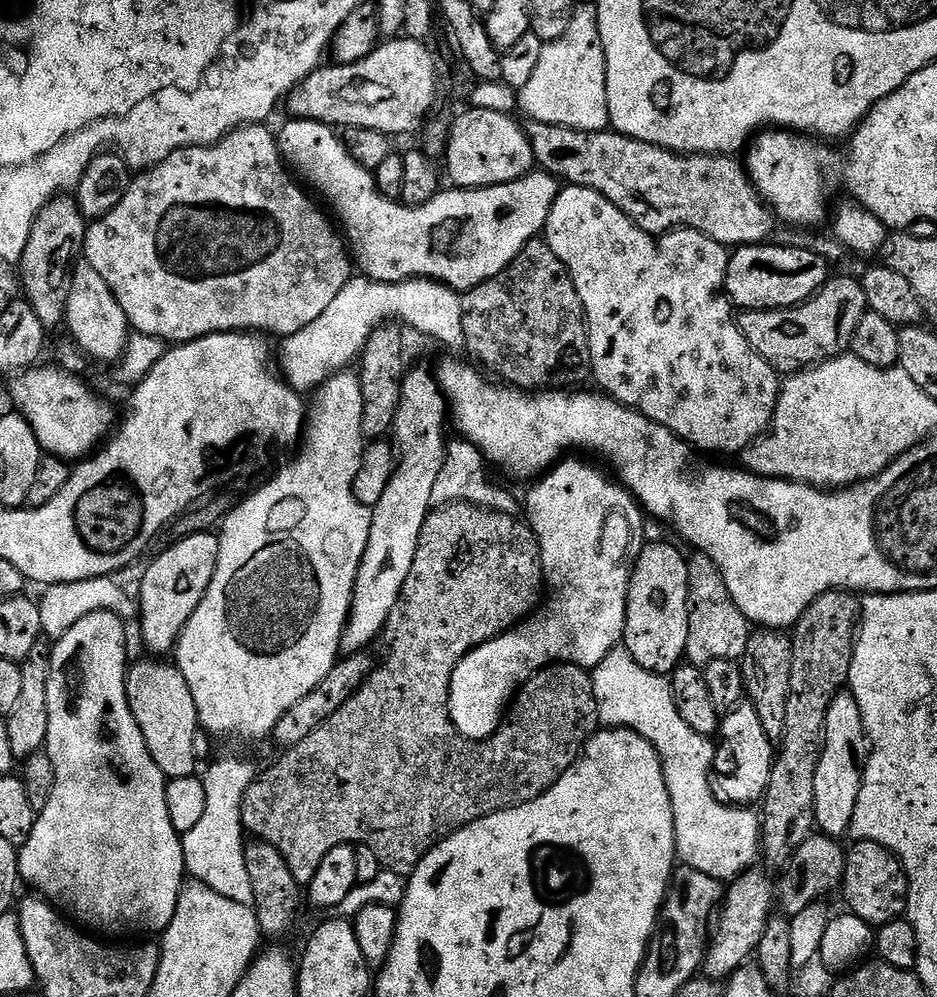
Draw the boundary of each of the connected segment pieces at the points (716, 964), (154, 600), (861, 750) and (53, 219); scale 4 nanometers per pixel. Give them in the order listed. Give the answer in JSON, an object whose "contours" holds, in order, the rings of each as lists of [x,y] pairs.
{"contours":[[[[749,870],[743,872],[727,885],[722,907],[718,912],[720,925],[715,925],[707,945],[702,965],[703,975],[712,980],[727,981],[739,968],[745,967],[753,959],[758,942],[762,942],[762,930],[766,930],[773,915],[772,884],[764,872]]],[[[215,531],[196,532],[172,545],[149,566],[140,580],[140,600],[138,596],[138,616],[140,612],[140,632],[149,653],[171,653],[180,640],[186,622],[198,610],[214,570],[218,566],[220,537]]],[[[841,690],[830,702],[830,710],[826,714],[826,730],[824,731],[824,749],[818,762],[818,770],[814,774],[814,814],[816,828],[823,835],[833,838],[844,838],[849,835],[854,810],[858,806],[858,794],[864,777],[866,763],[866,733],[862,710],[858,710],[858,702],[847,690]]],[[[68,194],[54,197],[33,222],[25,252],[18,263],[18,280],[23,295],[28,304],[34,306],[38,318],[42,318],[45,329],[52,330],[65,323],[72,274],[84,251],[88,226],[89,221],[84,219],[79,204]]]]}

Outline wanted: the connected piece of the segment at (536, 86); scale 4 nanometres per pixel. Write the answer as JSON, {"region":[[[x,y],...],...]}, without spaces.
{"region":[[[581,3],[570,18],[570,30],[562,38],[549,40],[542,50],[538,67],[526,86],[518,89],[520,108],[528,120],[566,126],[574,130],[603,132],[609,127],[606,98],[606,54],[598,30],[595,3]]]}

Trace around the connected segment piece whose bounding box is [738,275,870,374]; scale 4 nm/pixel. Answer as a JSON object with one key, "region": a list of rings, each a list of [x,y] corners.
{"region":[[[833,275],[805,304],[795,308],[753,308],[739,313],[738,323],[750,346],[780,374],[803,372],[851,349],[858,322],[870,311],[859,279]]]}

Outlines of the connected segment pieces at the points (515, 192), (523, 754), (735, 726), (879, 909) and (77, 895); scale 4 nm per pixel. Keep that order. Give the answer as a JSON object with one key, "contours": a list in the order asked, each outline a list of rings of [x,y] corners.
{"contours":[[[[292,118],[287,122],[289,124],[278,132],[280,153],[297,173],[300,171],[332,203],[331,211],[340,215],[339,227],[350,245],[351,255],[359,271],[368,279],[378,282],[401,284],[404,280],[423,278],[436,280],[461,294],[468,292],[474,286],[506,270],[510,262],[518,258],[520,251],[543,233],[550,210],[562,187],[561,181],[550,173],[533,170],[514,182],[499,184],[493,188],[451,190],[452,192],[440,190],[425,205],[412,208],[386,198],[376,189],[375,175],[362,167],[348,152],[348,147],[344,145],[335,127],[317,120]]],[[[455,503],[433,507],[424,519],[420,545],[414,554],[414,564],[410,566],[410,574],[400,591],[400,601],[394,606],[390,618],[384,624],[382,633],[383,639],[388,639],[388,653],[384,661],[379,661],[378,666],[373,667],[364,685],[355,692],[347,702],[322,726],[318,726],[310,734],[310,738],[302,738],[298,746],[287,749],[284,756],[277,764],[269,766],[265,772],[261,771],[252,785],[246,790],[246,798],[242,802],[242,822],[245,833],[251,834],[255,839],[264,840],[273,844],[286,858],[286,864],[290,866],[290,874],[294,874],[296,883],[307,886],[318,874],[326,854],[338,846],[347,844],[366,845],[377,855],[381,869],[407,878],[417,868],[421,858],[432,849],[439,840],[477,821],[478,818],[486,818],[495,812],[501,812],[507,808],[517,808],[519,804],[530,802],[538,798],[546,790],[570,770],[572,763],[583,753],[588,739],[596,735],[601,727],[600,715],[598,714],[598,702],[594,698],[594,686],[587,668],[579,668],[576,664],[549,664],[548,667],[536,673],[531,680],[524,683],[524,687],[516,693],[510,707],[506,712],[506,719],[501,723],[500,729],[488,740],[471,740],[466,738],[455,726],[448,713],[448,691],[454,670],[458,662],[471,648],[476,648],[486,641],[492,640],[495,636],[502,635],[509,628],[528,619],[536,611],[546,592],[546,577],[540,547],[532,529],[528,527],[523,519],[515,515],[497,512],[491,508],[482,508],[479,504]]],[[[749,702],[739,704],[733,712],[727,713],[720,721],[718,733],[718,747],[716,750],[716,763],[714,765],[715,775],[712,776],[712,793],[716,800],[723,804],[733,806],[752,806],[763,801],[764,792],[768,789],[770,774],[772,773],[772,762],[774,759],[774,741],[762,730],[761,719],[758,713]]],[[[857,840],[851,846],[853,848],[847,849],[844,858],[842,885],[844,900],[848,903],[847,911],[873,926],[901,919],[908,911],[910,881],[900,865],[900,859],[873,840]]],[[[91,612],[86,614],[86,618],[74,622],[74,626],[70,626],[70,630],[66,630],[66,634],[62,634],[62,638],[51,645],[52,661],[46,686],[46,706],[50,714],[46,751],[48,757],[54,762],[54,770],[56,771],[54,774],[54,794],[50,794],[50,802],[46,802],[46,810],[38,813],[30,838],[18,852],[20,879],[25,885],[27,883],[33,884],[37,888],[35,891],[43,899],[59,909],[61,913],[71,917],[77,925],[83,926],[93,933],[103,934],[108,938],[124,936],[127,932],[156,932],[156,934],[165,932],[170,926],[170,922],[174,922],[174,910],[178,910],[180,891],[184,889],[186,883],[182,836],[174,828],[174,824],[170,820],[170,812],[167,810],[166,777],[162,774],[162,770],[158,770],[158,766],[146,746],[146,738],[142,738],[142,730],[130,710],[130,702],[126,694],[126,678],[128,677],[130,659],[128,660],[128,632],[124,629],[124,624],[125,621],[114,615],[113,612]]]]}

